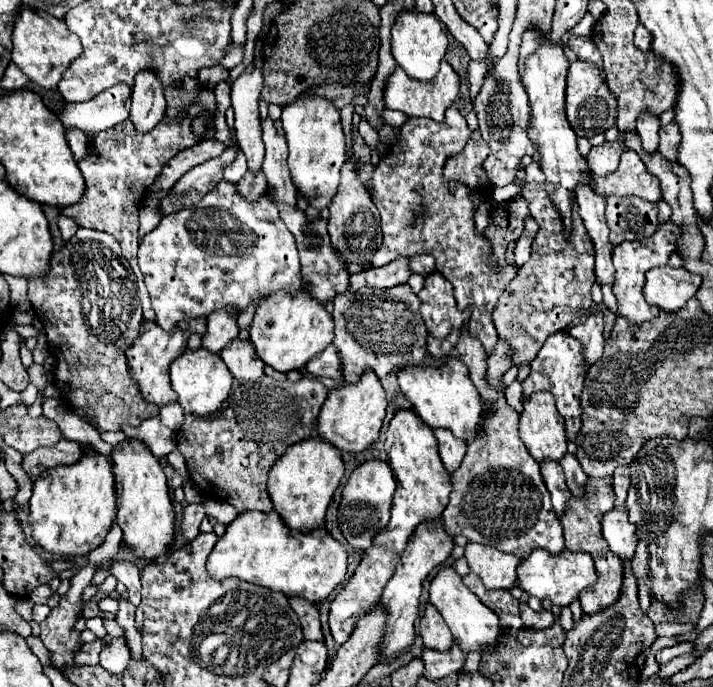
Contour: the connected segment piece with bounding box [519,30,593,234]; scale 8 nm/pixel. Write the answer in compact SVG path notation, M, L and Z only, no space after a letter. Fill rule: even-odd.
M529 30L521 44L521 60L519 74L529 96L531 104L531 120L527 126L529 138L539 152L539 166L545 174L547 194L551 198L553 208L561 214L563 228L571 232L571 210L575 202L575 190L579 184L593 184L593 174L589 172L587 160L577 150L577 134L567 122L565 116L565 78L567 78L569 62L561 50L561 44L549 44L547 38L539 38L539 32Z

